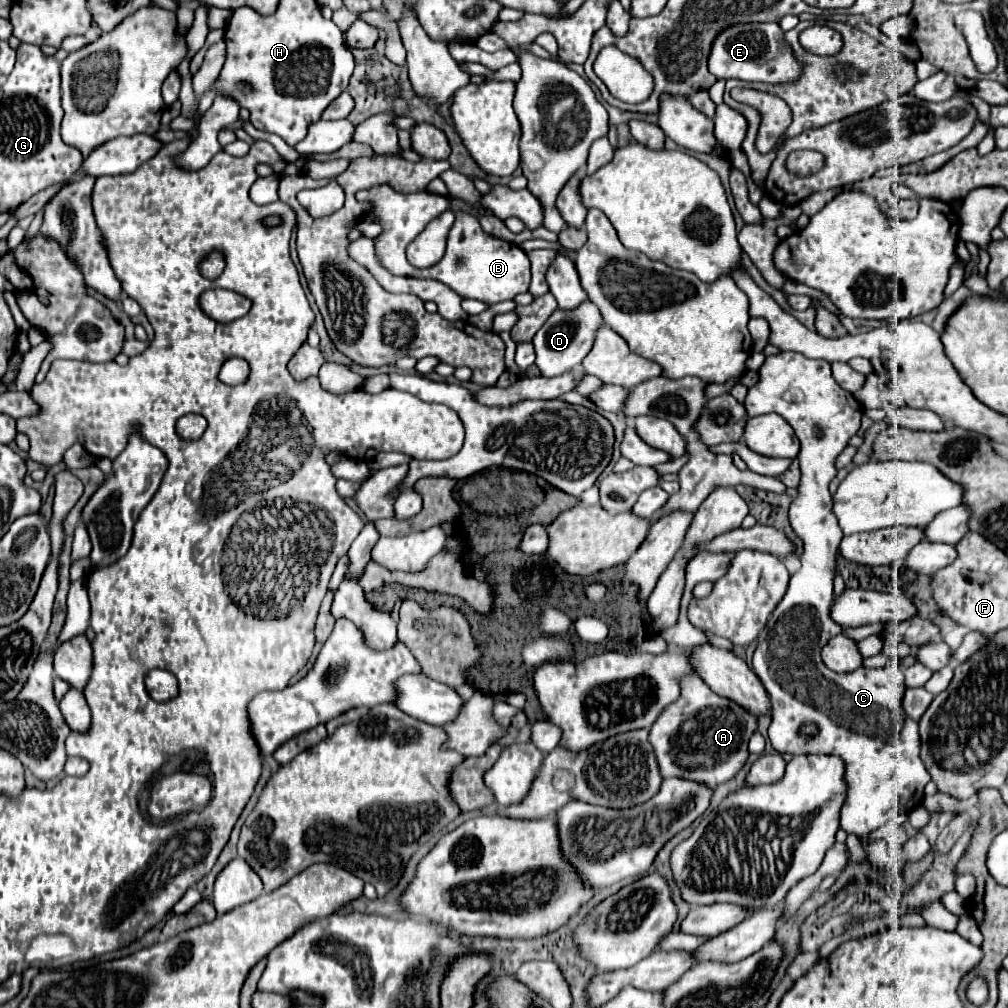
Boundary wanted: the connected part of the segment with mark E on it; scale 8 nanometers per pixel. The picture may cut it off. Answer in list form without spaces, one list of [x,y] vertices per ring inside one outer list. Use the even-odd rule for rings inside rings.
[[[733,23],[717,39],[713,39],[713,51],[709,53],[709,71],[717,79],[743,79],[743,81],[769,81],[789,83],[799,75],[799,63],[791,63],[789,49],[783,39],[783,31],[777,23]]]

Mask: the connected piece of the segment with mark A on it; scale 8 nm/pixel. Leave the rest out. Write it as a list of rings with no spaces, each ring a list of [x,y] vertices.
[[[687,675],[685,679],[681,679],[681,697],[675,703],[671,703],[651,727],[649,743],[655,749],[663,777],[675,775],[675,777],[685,777],[685,779],[693,779],[699,783],[707,783],[709,787],[717,787],[719,783],[729,781],[745,765],[749,757],[747,743],[749,743],[749,737],[755,733],[755,729],[757,729],[757,719],[749,715],[749,711],[713,693],[707,687],[707,683],[701,681],[699,677]]]

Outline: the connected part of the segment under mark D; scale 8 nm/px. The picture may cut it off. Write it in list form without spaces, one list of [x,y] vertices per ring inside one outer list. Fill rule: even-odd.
[[[585,299],[585,303],[581,303],[581,307],[575,307],[573,311],[557,309],[533,337],[533,345],[537,351],[535,363],[541,369],[543,377],[555,377],[565,371],[577,369],[585,355],[591,351],[595,333],[601,325],[603,325],[601,311],[597,311],[595,303],[591,303],[589,299]]]

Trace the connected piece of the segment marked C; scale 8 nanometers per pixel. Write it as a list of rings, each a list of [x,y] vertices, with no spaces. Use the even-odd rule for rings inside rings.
[[[779,351],[775,355],[765,357],[765,363],[759,369],[759,383],[749,389],[745,407],[749,417],[765,415],[765,413],[779,413],[785,417],[791,427],[795,429],[801,451],[797,455],[801,465],[801,485],[799,497],[793,501],[789,509],[789,521],[795,533],[803,539],[805,549],[801,553],[801,569],[791,577],[789,587],[781,603],[775,607],[773,615],[769,617],[765,629],[757,639],[757,649],[753,653],[753,671],[765,685],[771,697],[771,727],[769,739],[779,753],[829,753],[841,755],[845,759],[845,779],[849,785],[847,801],[841,809],[841,829],[847,833],[857,835],[861,841],[881,825],[887,823],[891,811],[911,811],[923,801],[923,787],[931,781],[921,757],[919,757],[919,729],[917,723],[903,711],[903,693],[905,681],[899,669],[867,669],[861,667],[851,673],[835,673],[825,667],[821,661],[821,647],[827,643],[827,635],[837,635],[843,631],[831,619],[829,607],[833,605],[833,579],[837,573],[837,547],[843,539],[843,531],[837,525],[833,515],[833,499],[827,489],[829,481],[837,475],[835,459],[837,455],[849,445],[849,439],[861,427],[863,407],[853,399],[853,395],[837,385],[831,375],[831,365],[821,359],[809,359],[795,351]],[[809,721],[817,725],[817,733],[813,737],[801,737],[801,727]]]

